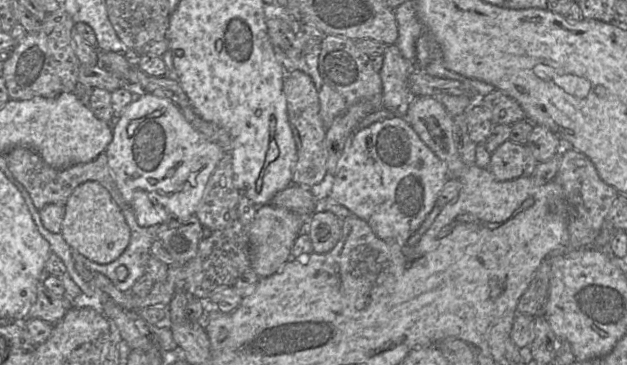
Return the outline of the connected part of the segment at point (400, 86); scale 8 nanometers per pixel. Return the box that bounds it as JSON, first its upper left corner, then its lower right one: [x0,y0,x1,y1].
[353,45,413,133]

